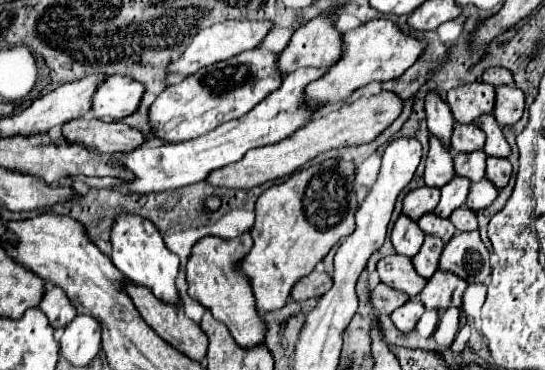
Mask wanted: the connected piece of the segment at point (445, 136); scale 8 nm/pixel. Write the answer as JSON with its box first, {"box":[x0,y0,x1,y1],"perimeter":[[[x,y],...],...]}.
{"box":[426,93,454,147],"perimeter":[[[430,93],[426,97],[426,119],[428,119],[430,135],[440,139],[444,147],[450,147],[454,117],[450,113],[450,107],[436,93]]]}

